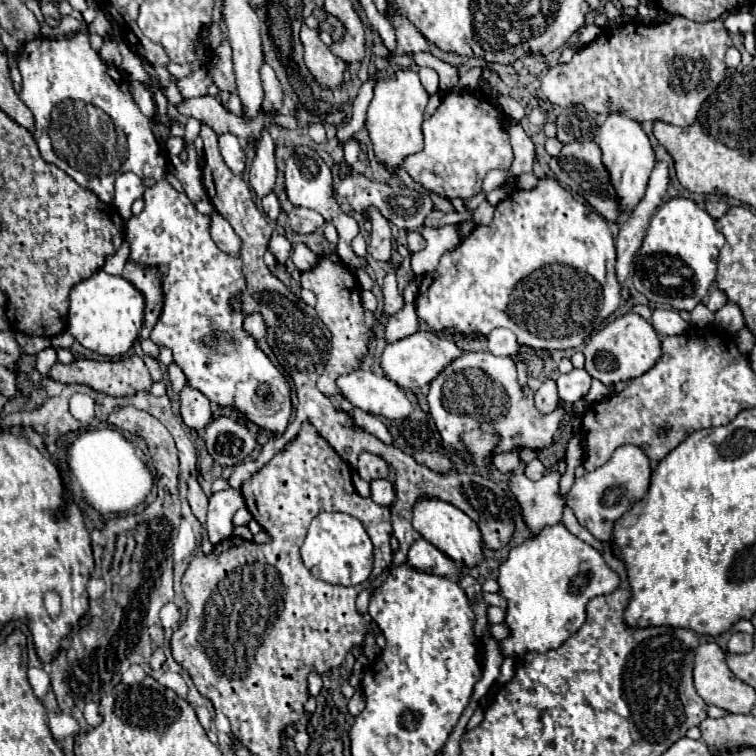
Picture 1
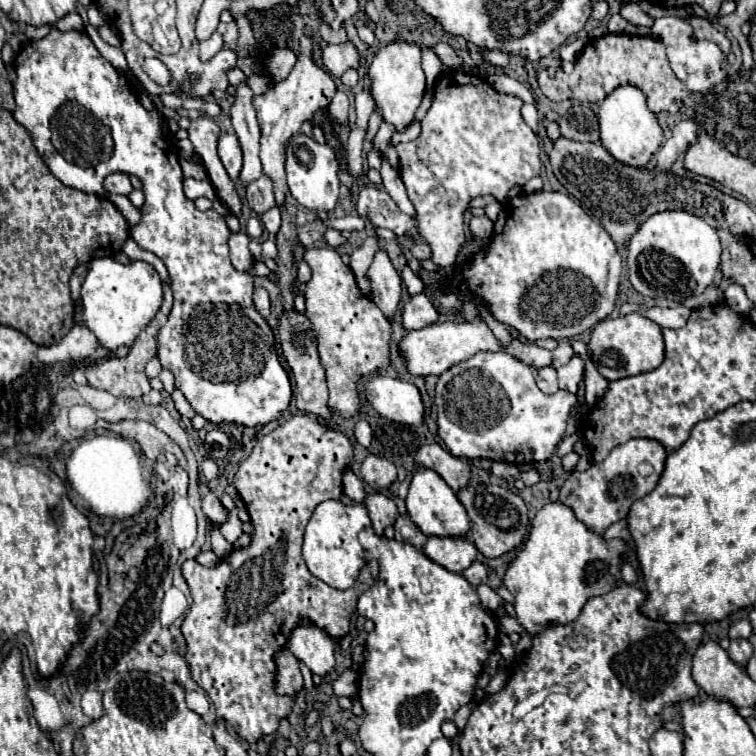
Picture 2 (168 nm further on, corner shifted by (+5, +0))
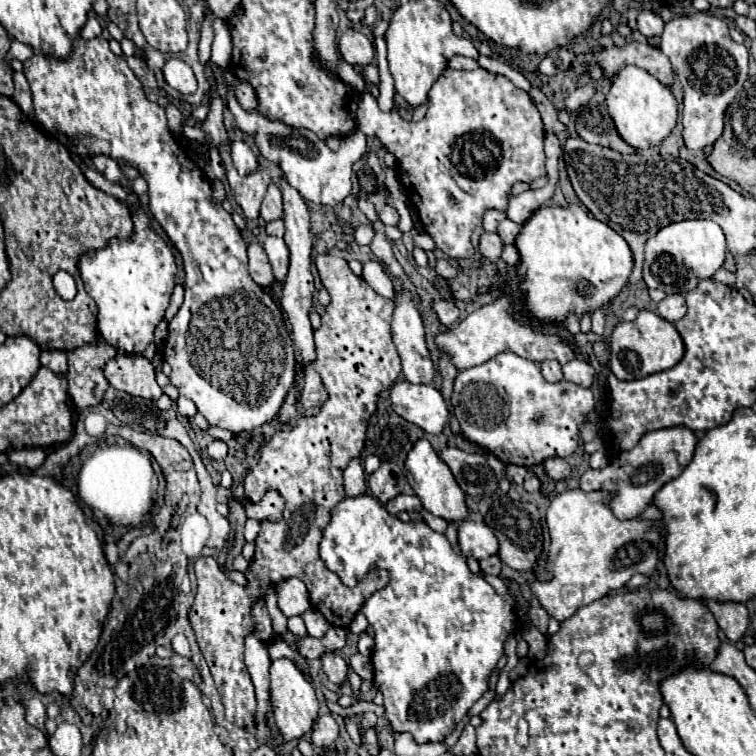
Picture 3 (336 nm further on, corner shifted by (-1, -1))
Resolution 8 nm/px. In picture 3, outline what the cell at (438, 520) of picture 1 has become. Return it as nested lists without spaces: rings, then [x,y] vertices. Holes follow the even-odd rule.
[[[417,439],[413,449],[407,455],[405,461],[405,469],[407,469],[407,481],[413,487],[415,495],[421,499],[423,507],[433,513],[439,515],[443,519],[449,521],[461,521],[467,517],[467,505],[465,505],[465,493],[461,491],[461,487],[457,485],[451,469],[447,467],[447,463],[439,457],[439,453],[435,453],[435,449],[431,447],[431,443],[427,439]]]

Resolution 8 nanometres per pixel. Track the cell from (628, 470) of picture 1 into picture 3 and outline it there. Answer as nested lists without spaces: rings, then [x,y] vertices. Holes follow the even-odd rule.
[[[683,425],[649,431],[631,451],[623,451],[623,459],[611,459],[611,463],[599,471],[589,469],[581,477],[581,489],[583,491],[597,491],[597,489],[615,491],[615,499],[611,501],[611,509],[615,511],[615,517],[635,519],[653,501],[655,493],[665,483],[675,479],[689,465],[689,461],[693,459],[697,441],[699,441],[697,433]]]

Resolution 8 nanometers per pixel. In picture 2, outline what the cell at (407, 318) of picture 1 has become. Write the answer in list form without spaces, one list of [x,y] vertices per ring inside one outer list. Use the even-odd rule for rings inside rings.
[[[425,294],[411,296],[411,300],[405,304],[401,314],[401,324],[405,330],[419,330],[425,326],[435,324],[439,318],[435,306],[429,302]]]

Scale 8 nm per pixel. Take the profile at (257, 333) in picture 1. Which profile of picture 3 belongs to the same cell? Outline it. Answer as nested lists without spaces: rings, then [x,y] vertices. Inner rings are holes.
[[[267,237],[265,243],[263,243],[267,255],[269,255],[269,261],[271,261],[271,267],[273,267],[273,275],[278,282],[285,279],[287,275],[287,267],[289,267],[289,249],[285,245],[283,239],[277,239],[277,237]]]

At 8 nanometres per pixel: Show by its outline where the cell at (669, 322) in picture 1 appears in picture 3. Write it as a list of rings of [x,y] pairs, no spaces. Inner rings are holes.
[[[675,293],[675,295],[667,295],[661,303],[659,303],[659,315],[671,323],[679,321],[683,315],[687,313],[687,303],[685,297]]]

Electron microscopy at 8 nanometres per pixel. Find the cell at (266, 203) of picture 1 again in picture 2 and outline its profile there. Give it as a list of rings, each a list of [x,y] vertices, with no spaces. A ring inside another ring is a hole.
[[[275,206],[275,208],[269,208],[267,212],[263,212],[263,214],[261,214],[261,222],[263,222],[263,226],[267,228],[267,232],[269,232],[271,236],[277,234],[277,230],[279,230],[279,226],[281,226],[279,208]]]

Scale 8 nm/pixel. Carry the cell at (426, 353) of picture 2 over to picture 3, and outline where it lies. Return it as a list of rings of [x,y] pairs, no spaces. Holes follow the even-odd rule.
[[[503,293],[503,295],[495,297],[491,303],[475,309],[457,327],[449,329],[447,333],[437,335],[435,343],[441,347],[441,351],[447,351],[451,355],[457,369],[469,369],[469,367],[483,365],[503,351],[513,351],[525,359],[531,359],[533,363],[555,359],[561,365],[565,365],[567,361],[575,359],[573,347],[567,341],[563,341],[559,335],[543,333],[541,329],[535,329],[529,321],[515,319],[511,293]]]

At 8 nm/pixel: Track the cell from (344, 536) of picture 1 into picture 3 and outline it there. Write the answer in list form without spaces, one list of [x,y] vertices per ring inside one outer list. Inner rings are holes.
[[[361,495],[361,497],[347,497],[345,501],[341,501],[335,509],[333,509],[333,517],[331,523],[325,527],[323,531],[323,541],[321,541],[321,559],[325,561],[325,565],[335,571],[345,585],[357,585],[357,581],[361,577],[365,577],[371,569],[379,567],[385,569],[389,573],[389,583],[375,591],[361,608],[361,612],[367,618],[368,623],[375,629],[375,651],[373,651],[373,685],[383,693],[385,697],[385,711],[387,711],[387,719],[391,723],[391,727],[395,731],[409,731],[417,743],[429,743],[429,741],[443,741],[447,735],[451,735],[451,731],[455,729],[455,721],[461,721],[465,717],[465,713],[471,709],[471,705],[487,691],[487,681],[489,681],[489,673],[495,669],[499,657],[503,655],[503,645],[509,637],[509,633],[515,629],[517,625],[517,615],[515,615],[515,595],[507,593],[507,595],[499,595],[495,593],[495,589],[481,579],[479,575],[471,573],[467,567],[467,561],[463,555],[459,555],[457,551],[453,551],[451,543],[447,541],[447,537],[443,533],[437,533],[433,529],[429,529],[429,525],[425,521],[399,521],[397,517],[389,515],[387,509],[371,495]]]

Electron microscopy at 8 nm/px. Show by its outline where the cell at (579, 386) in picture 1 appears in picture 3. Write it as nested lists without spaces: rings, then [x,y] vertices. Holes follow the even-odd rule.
[[[573,359],[563,365],[563,375],[567,381],[579,383],[581,387],[591,387],[591,383],[595,379],[595,369],[591,363],[587,363],[583,359]]]

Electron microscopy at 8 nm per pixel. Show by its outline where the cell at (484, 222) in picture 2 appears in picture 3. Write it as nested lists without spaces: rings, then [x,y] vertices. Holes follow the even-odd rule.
[[[483,233],[481,243],[479,243],[479,251],[481,251],[483,259],[497,263],[501,259],[501,251],[503,251],[501,237],[497,233]]]

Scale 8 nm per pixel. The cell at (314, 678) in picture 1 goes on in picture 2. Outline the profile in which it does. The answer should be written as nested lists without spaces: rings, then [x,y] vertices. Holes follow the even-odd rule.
[[[291,652],[277,654],[277,692],[297,694],[303,688],[303,676],[297,658]]]

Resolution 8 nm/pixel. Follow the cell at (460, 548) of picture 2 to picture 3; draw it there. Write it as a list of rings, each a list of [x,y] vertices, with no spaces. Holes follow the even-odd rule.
[[[467,519],[459,527],[459,551],[461,555],[475,557],[477,561],[481,561],[491,555],[497,555],[499,541],[487,523],[475,523]]]

